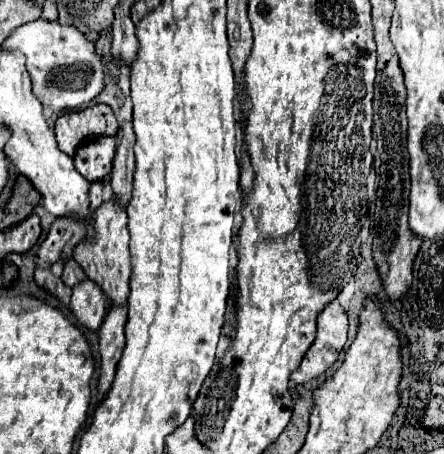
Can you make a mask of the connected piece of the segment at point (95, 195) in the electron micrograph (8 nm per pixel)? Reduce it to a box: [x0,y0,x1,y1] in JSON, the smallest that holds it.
[90,182,104,212]

